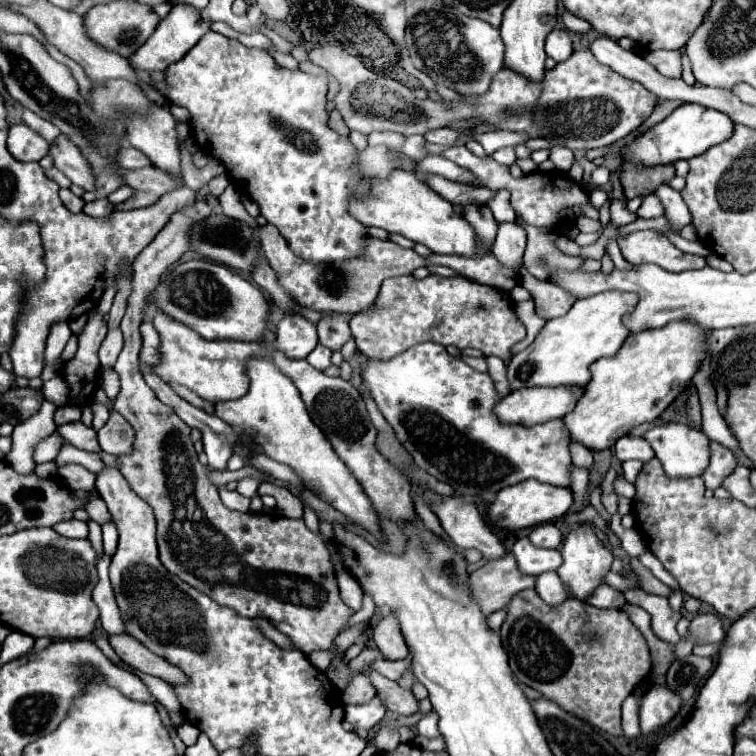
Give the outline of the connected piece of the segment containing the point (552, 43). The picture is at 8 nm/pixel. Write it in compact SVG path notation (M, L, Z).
M554 29L548 37L546 37L546 55L552 57L556 63L566 61L572 55L572 39L566 31L562 29Z

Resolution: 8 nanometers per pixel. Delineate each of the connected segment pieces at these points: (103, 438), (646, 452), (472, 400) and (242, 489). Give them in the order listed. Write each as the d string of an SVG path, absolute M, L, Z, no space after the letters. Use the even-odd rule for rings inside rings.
M111 408L110 418L98 431L98 441L100 441L102 451L110 455L128 455L132 451L134 431L126 423L126 419L122 419L122 415L118 415L118 411Z
M626 435L626 437L618 439L614 449L616 449L616 457L620 461L640 459L640 461L646 463L654 457L654 451L652 451L650 443L646 443L646 439L642 439L640 435Z
M426 341L402 351L400 355L382 361L368 357L362 371L362 381L378 405L384 419L394 427L398 441L410 451L416 465L436 477L446 481L452 489L464 497L484 497L490 499L494 493L506 485L516 485L526 479L538 479L540 483L570 487L570 453L568 453L568 433L560 419L522 427L522 425L502 425L494 419L492 407L500 401L494 391L494 383L488 373L478 373L466 365L460 357L452 357L442 345Z
M246 477L246 479L240 479L240 483L238 483L238 493L242 493L242 495L246 495L246 497L254 497L256 495L256 489L258 489L258 485L260 485L260 481L258 479L254 479L254 477Z

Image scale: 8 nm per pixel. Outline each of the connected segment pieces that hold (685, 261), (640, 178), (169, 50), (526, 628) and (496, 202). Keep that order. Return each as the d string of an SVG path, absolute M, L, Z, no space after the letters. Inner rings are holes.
M634 231L618 237L620 251L624 259L632 265L654 263L666 271L686 271L686 269L702 269L706 267L706 259L698 255L690 255L674 247L666 235L656 231Z
M632 163L622 165L622 187L628 199L638 195L654 193L660 185L668 183L674 177L674 165L660 165L660 167L636 167Z
M176 3L176 5L172 5L170 13L164 19L160 19L154 35L150 35L150 39L130 57L130 65L144 69L148 73L150 71L164 71L170 63L182 59L200 41L200 37L210 31L210 25L212 25L210 21L202 19L198 7Z
M524 589L518 595L514 595L508 603L508 617L502 623L500 635L502 645L510 657L510 669L520 683L540 691L546 699L558 703L564 711L572 713L574 717L610 735L622 735L620 705L650 671L650 653L646 639L632 625L624 611L598 609L578 599L566 599L564 603L552 607L544 603L534 589ZM596 625L606 625L606 641L592 639Z
M500 190L496 193L496 196L487 203L497 222L515 221L516 214L511 207L509 199L510 192L507 190Z

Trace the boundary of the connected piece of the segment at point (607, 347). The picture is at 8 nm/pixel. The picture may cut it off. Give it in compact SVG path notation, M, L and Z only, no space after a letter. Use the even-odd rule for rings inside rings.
M606 291L598 293L586 299L578 299L572 309L556 319L546 321L546 325L540 329L538 337L528 345L524 351L516 353L512 361L508 363L506 377L510 383L510 389L522 389L522 387L560 387L560 385L586 385L590 381L590 363L594 363L600 357L612 357L624 343L624 339L630 335L630 331L622 325L622 315L626 315L636 303L636 295L622 293L622 291Z

